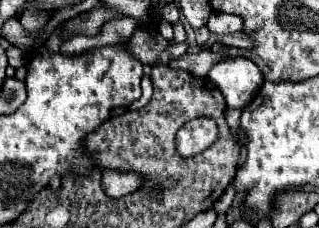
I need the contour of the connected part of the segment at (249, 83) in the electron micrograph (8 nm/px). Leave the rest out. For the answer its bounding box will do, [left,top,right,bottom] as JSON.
[208,58,264,110]

